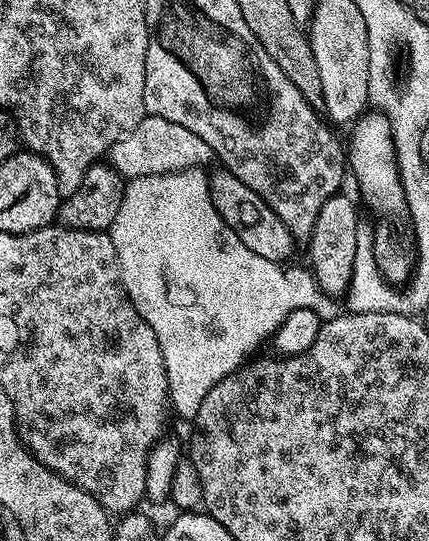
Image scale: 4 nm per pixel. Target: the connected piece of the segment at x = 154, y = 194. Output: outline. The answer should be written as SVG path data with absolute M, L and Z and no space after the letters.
M193 168L131 179L125 185L118 216L110 227L120 285L132 307L158 336L166 364L168 397L175 402L175 413L177 410L180 414L186 413L188 406L188 413L195 412L206 392L233 373L267 334L268 337L275 335L294 311L314 310L324 320L334 314L333 299L320 289L319 282L307 269L284 271L281 263L250 252L250 248L238 240L214 208L210 178L204 173L203 169Z

